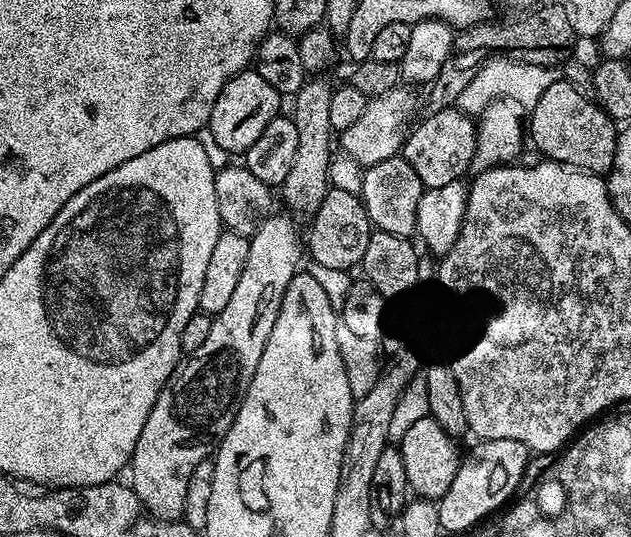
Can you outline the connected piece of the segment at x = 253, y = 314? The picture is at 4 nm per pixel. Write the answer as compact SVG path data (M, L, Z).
M284 216L266 217L256 233L249 237L247 267L243 267L243 275L239 275L239 283L231 294L231 300L227 307L223 307L223 311L213 317L211 331L203 347L188 354L173 370L155 399L151 415L147 415L147 423L143 423L143 431L139 431L139 443L135 443L131 462L131 484L145 509L158 520L176 521L184 516L191 471L211 453L211 445L209 449L205 441L225 436L239 411L241 401L247 395L247 387L251 387L251 379L255 379L255 367L259 367L263 347L267 347L267 335L271 335L271 327L275 327L287 283L291 283L294 273L298 272L301 253L303 257L303 237L297 234L298 222L292 216Z

